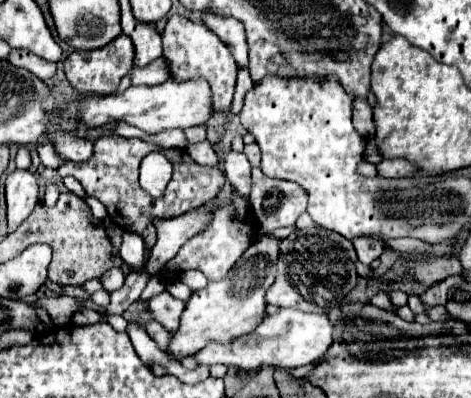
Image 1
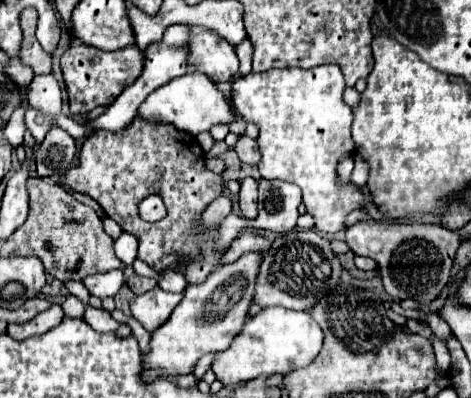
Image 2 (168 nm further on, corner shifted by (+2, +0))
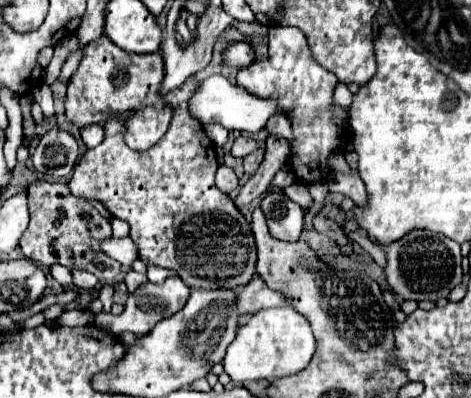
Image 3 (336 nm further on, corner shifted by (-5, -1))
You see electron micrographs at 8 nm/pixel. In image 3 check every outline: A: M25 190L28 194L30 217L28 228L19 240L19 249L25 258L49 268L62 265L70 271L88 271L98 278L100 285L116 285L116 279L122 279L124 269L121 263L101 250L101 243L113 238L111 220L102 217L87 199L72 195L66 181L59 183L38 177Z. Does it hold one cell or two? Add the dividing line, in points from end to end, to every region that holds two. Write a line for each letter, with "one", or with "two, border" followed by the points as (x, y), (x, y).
A: one

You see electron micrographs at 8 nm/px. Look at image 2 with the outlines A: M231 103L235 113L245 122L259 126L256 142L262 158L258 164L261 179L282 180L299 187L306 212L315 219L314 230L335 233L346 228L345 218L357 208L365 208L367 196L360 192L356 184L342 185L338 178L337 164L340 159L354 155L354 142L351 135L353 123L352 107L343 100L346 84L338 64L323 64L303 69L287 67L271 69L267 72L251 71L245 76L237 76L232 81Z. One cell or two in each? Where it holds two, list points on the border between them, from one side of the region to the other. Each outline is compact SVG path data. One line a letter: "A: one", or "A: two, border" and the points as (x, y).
A: one

